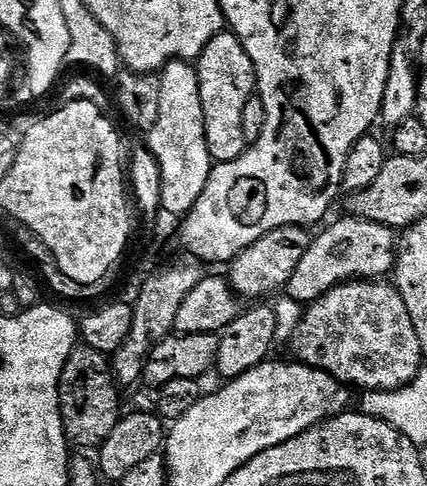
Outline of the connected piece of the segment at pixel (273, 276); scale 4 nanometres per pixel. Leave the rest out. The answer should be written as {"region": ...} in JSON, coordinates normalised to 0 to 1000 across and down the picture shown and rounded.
{"region":[[[665,465],[607,486],[597,502],[569,510],[569,519],[560,519],[560,527],[534,541],[532,578],[543,588],[546,603],[567,615],[611,617],[618,615],[611,613],[618,605],[646,607],[656,588],[658,595],[674,591],[681,566],[691,562],[700,535],[710,535],[710,519],[719,519],[726,496],[726,475],[712,465]]]}

